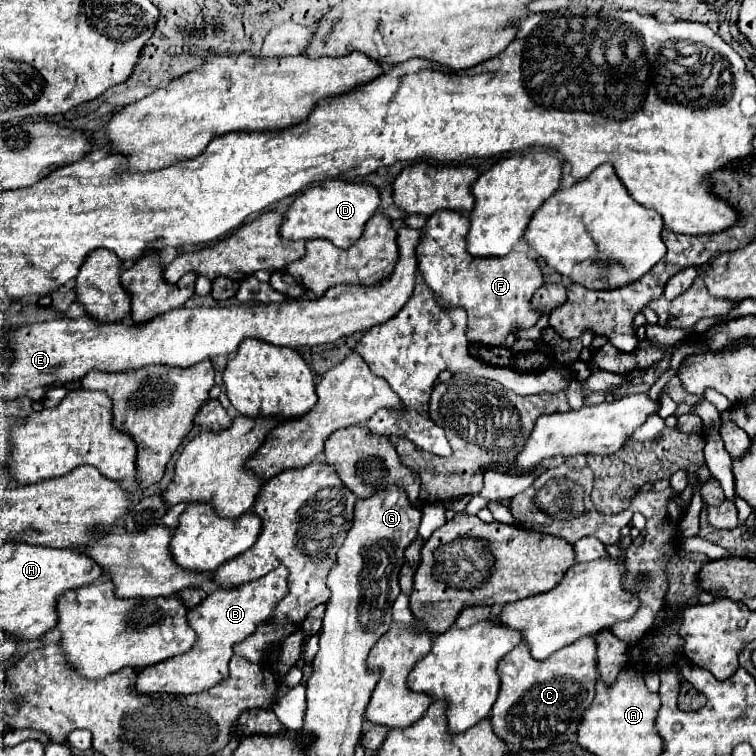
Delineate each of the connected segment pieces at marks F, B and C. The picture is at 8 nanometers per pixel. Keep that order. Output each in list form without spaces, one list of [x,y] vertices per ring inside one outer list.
[[[439,210],[429,216],[417,246],[419,272],[445,306],[461,306],[467,310],[469,342],[503,346],[509,334],[529,330],[541,318],[531,298],[543,286],[543,272],[539,262],[523,252],[511,252],[505,258],[473,258],[465,250],[467,232],[469,218],[455,210]]]
[[[279,566],[267,576],[247,582],[237,590],[219,588],[213,594],[209,594],[201,602],[201,606],[197,606],[195,610],[189,610],[189,624],[199,636],[197,644],[181,656],[143,668],[137,678],[137,690],[141,694],[153,694],[153,692],[193,694],[193,692],[209,690],[217,686],[217,682],[223,682],[225,678],[229,678],[229,660],[233,656],[233,646],[243,642],[247,636],[251,636],[257,630],[257,626],[269,624],[273,620],[277,604],[289,592],[287,586],[289,582],[285,574],[285,566]]]
[[[595,636],[579,638],[563,650],[553,652],[547,660],[535,660],[529,654],[529,646],[521,642],[507,656],[503,656],[497,672],[501,676],[501,690],[491,710],[495,734],[511,744],[511,750],[519,748],[523,736],[535,736],[531,734],[535,730],[543,732],[539,736],[555,742],[555,738],[567,738],[577,732],[585,710],[595,698],[595,684],[599,676],[597,642]]]

